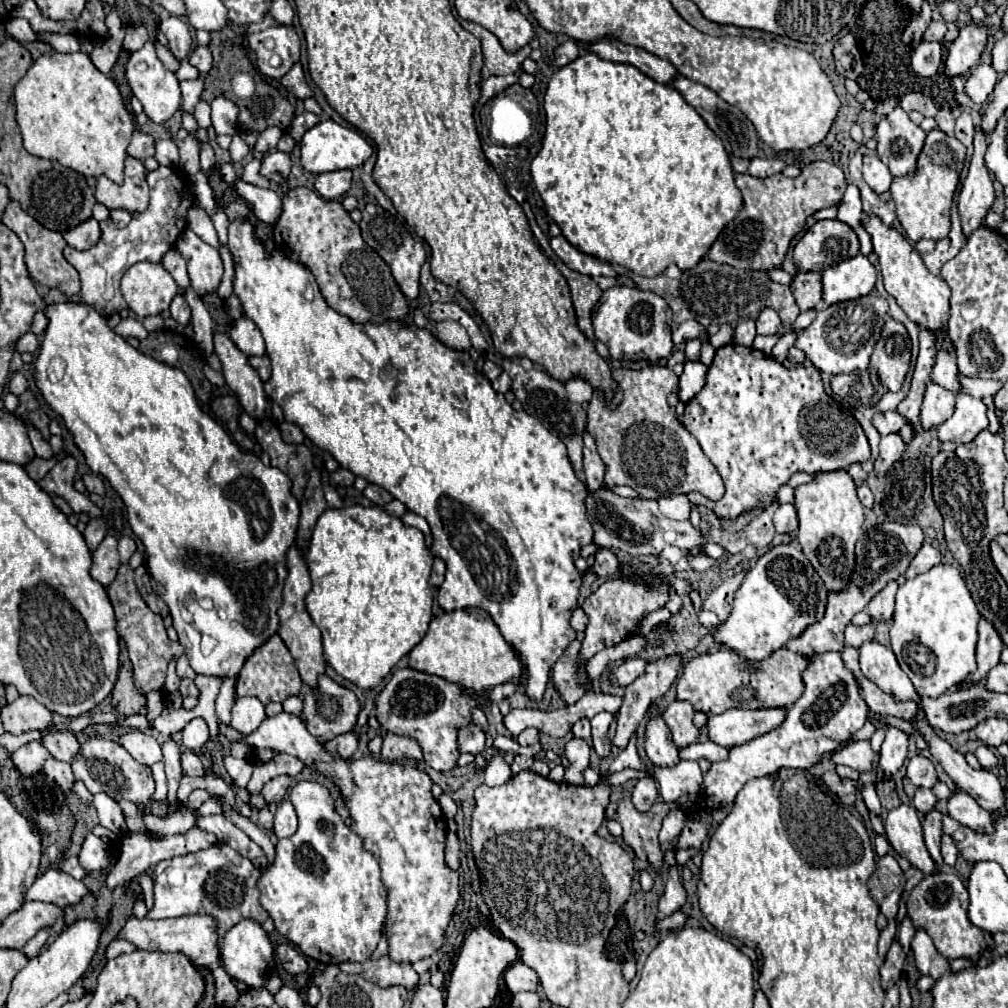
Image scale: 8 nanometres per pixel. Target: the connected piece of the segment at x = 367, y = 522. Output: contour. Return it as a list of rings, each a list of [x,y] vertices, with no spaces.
[[[351,505],[339,511],[327,509],[317,519],[305,559],[313,581],[305,605],[323,635],[323,657],[327,665],[361,689],[377,687],[399,659],[425,637],[433,617],[433,595],[427,583],[433,557],[425,547],[423,533],[415,527],[405,527],[401,519],[387,515],[381,507]]]

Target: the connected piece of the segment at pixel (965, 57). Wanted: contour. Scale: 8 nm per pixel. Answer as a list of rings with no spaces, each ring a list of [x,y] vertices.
[[[969,23],[961,27],[959,37],[949,45],[949,55],[945,61],[947,79],[965,73],[975,63],[979,63],[981,53],[985,51],[985,43],[989,37],[989,27]]]

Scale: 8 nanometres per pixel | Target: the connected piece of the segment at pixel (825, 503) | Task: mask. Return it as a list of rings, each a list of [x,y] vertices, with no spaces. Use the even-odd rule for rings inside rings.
[[[847,469],[815,473],[815,481],[795,487],[795,509],[799,517],[799,543],[825,581],[827,591],[839,591],[855,565],[855,543],[863,535],[863,505],[857,499],[857,485]]]

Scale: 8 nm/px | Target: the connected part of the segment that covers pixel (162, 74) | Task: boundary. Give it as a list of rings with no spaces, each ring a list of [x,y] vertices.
[[[147,41],[139,51],[131,53],[129,61],[127,61],[127,79],[129,79],[129,85],[133,89],[133,95],[141,101],[143,105],[143,111],[147,113],[147,117],[153,121],[153,123],[167,123],[173,113],[181,107],[181,91],[179,91],[179,81],[177,77],[167,71],[163,67],[163,63],[157,59],[155,55],[155,45],[151,41]]]

